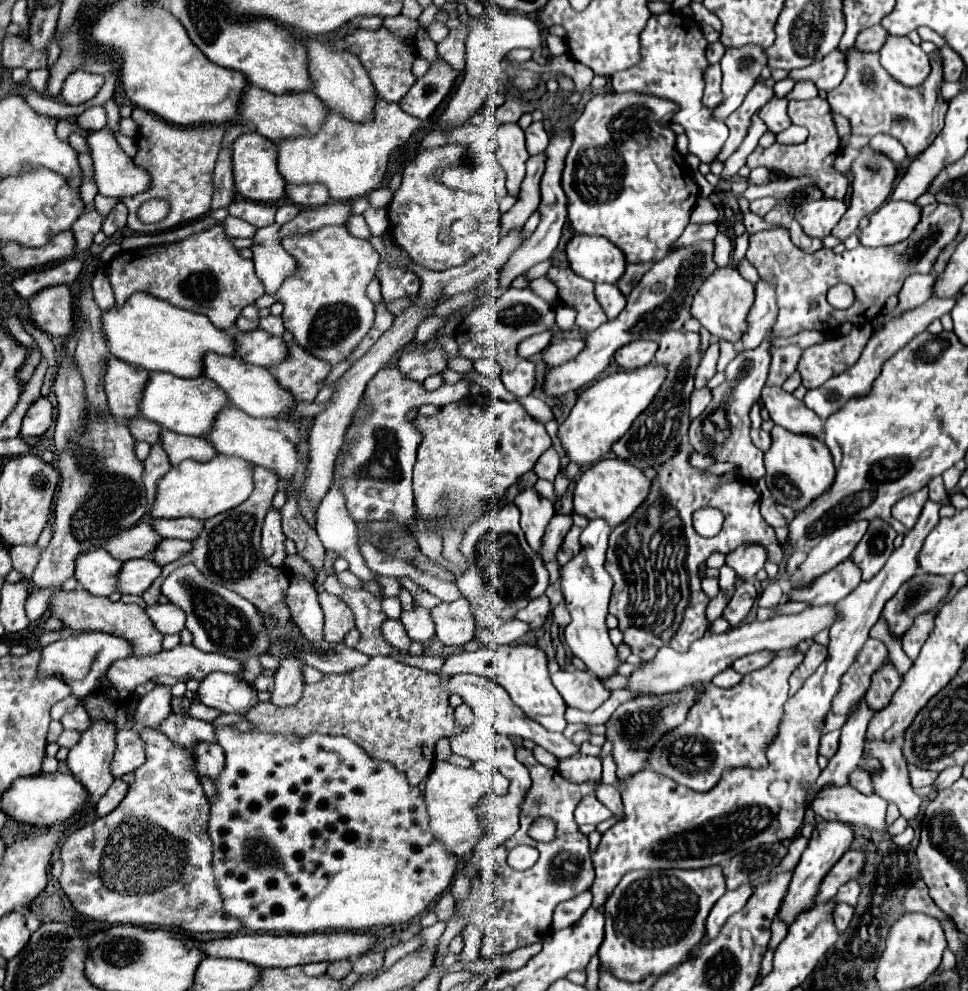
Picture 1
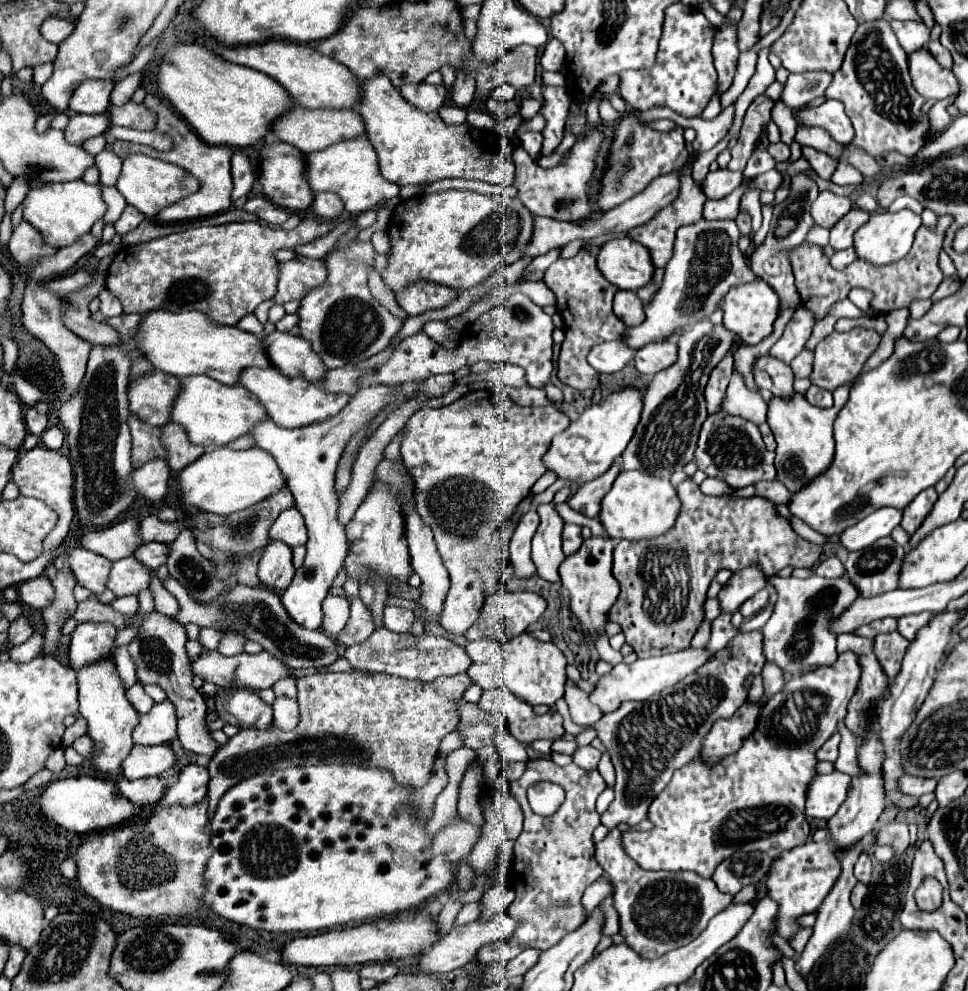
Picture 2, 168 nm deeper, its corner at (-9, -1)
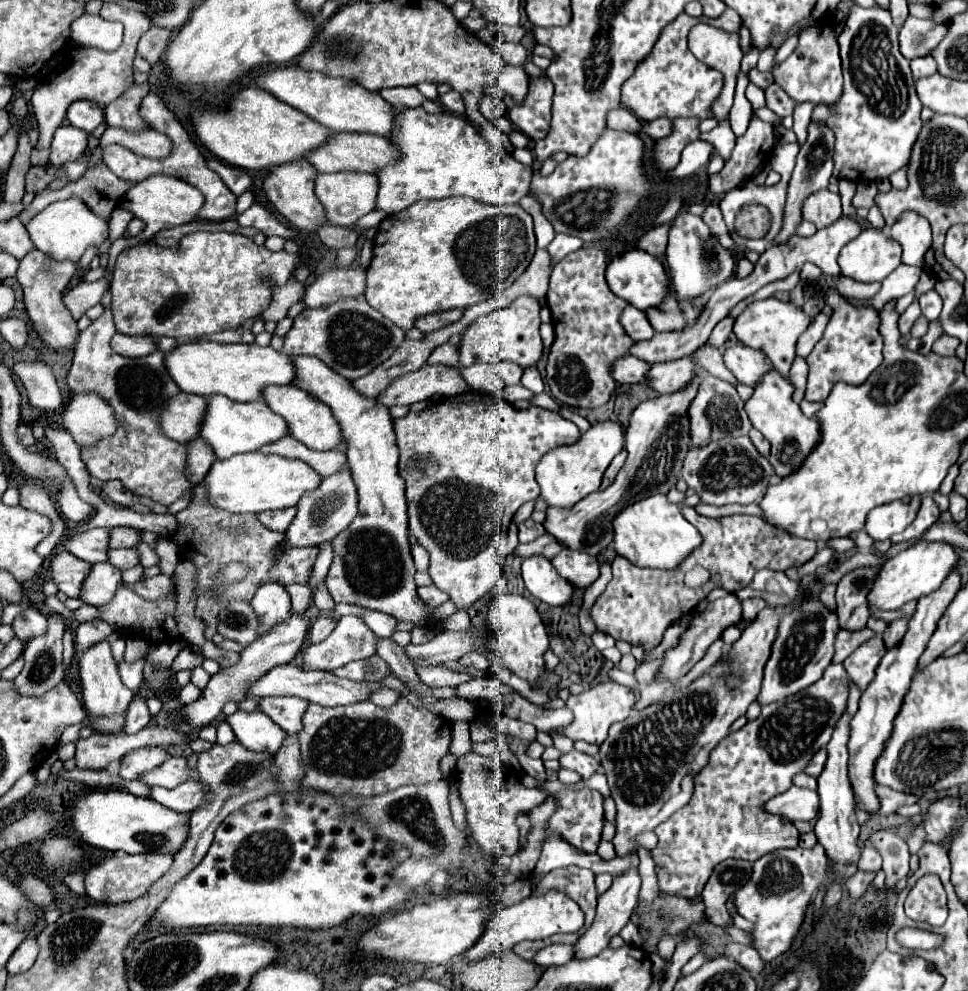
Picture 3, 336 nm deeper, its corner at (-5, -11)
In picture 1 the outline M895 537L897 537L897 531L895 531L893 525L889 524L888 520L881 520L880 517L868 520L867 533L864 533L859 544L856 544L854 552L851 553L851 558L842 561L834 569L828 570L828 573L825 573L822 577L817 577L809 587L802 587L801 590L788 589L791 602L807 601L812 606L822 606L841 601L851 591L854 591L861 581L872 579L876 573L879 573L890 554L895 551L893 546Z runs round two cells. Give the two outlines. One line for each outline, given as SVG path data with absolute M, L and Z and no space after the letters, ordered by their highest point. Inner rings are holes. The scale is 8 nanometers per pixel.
M874 517L868 520L867 533L856 544L851 558L861 570L862 580L869 580L884 567L890 554L895 551L893 541L897 531L888 520Z
M849 558L828 570L822 577L817 577L811 586L802 587L801 590L788 589L788 592L791 602L807 601L812 606L836 604L854 591L861 581L860 568Z

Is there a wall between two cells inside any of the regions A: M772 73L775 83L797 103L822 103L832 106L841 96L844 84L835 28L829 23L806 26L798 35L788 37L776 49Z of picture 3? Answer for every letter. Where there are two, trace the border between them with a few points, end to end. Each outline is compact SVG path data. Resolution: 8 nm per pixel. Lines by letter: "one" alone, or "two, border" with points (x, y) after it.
A: two, border (798, 35), (794, 48), (773, 69)

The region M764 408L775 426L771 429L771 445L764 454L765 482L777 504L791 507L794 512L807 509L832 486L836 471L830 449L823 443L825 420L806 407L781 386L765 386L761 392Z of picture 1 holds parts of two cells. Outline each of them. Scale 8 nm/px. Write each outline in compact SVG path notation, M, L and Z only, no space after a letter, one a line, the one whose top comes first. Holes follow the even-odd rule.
M765 386L761 392L764 408L775 425L794 434L805 434L808 437L823 440L825 420L806 407L804 401L794 397L781 386Z
M779 425L771 429L771 437L770 448L764 454L767 489L777 504L791 507L794 512L807 509L811 502L828 492L836 477L830 449L823 440L805 434L794 434Z

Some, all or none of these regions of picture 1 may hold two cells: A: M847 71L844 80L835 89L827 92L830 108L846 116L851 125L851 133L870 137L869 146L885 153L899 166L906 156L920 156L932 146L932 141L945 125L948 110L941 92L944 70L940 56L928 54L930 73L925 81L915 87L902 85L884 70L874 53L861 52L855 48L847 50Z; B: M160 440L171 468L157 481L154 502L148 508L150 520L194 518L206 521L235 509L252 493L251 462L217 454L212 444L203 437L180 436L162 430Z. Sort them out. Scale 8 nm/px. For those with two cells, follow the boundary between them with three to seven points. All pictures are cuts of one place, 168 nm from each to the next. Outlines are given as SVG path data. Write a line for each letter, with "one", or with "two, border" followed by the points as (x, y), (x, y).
A: two, border (870, 138), (877, 134), (889, 134), (903, 146), (907, 155)
B: two, border (217, 454), (205, 462), (198, 462), (189, 458), (184, 459), (171, 468)

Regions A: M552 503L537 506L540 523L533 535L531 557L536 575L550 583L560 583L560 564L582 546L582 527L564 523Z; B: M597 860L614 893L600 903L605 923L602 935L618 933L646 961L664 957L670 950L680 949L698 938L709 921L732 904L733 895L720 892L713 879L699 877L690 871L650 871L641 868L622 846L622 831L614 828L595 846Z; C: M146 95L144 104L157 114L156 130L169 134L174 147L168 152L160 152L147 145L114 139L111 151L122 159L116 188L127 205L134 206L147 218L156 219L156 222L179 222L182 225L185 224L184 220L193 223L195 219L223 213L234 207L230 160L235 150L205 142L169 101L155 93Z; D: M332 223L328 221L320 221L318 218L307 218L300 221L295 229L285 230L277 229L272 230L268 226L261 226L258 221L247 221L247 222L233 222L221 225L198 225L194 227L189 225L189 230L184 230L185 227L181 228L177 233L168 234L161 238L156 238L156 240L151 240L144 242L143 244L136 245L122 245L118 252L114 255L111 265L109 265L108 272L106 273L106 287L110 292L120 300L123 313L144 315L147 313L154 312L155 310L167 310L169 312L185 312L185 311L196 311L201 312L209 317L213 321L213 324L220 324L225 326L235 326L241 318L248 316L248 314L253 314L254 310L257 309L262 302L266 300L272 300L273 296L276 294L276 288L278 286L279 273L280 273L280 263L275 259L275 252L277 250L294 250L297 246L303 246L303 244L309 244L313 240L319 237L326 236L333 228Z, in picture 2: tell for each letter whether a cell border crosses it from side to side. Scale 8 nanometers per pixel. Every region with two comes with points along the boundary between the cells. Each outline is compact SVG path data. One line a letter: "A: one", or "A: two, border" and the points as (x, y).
A: two, border (564, 523), (561, 533), (561, 548), (566, 555)
B: two, border (612, 896), (613, 907), (618, 915), (620, 932)
C: two, border (122, 159), (135, 152), (175, 163), (200, 184), (193, 193), (164, 207), (156, 218)
D: one

